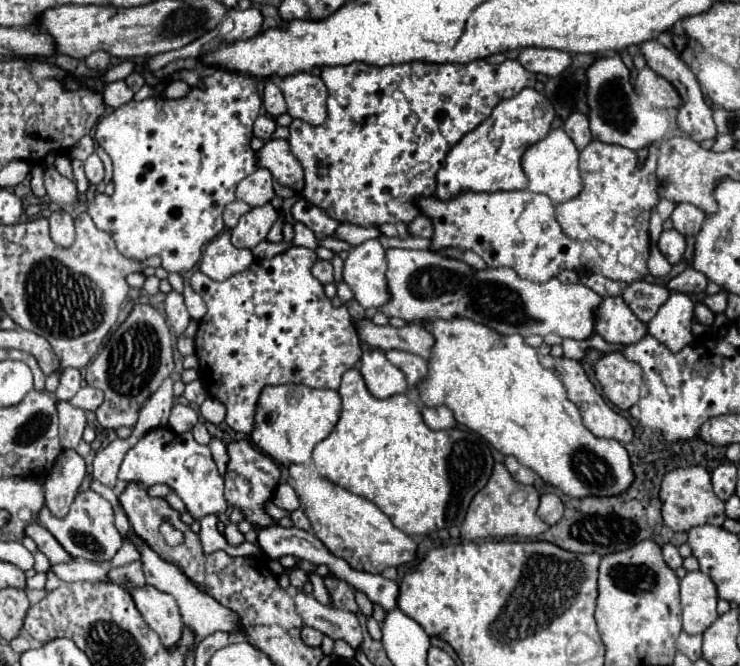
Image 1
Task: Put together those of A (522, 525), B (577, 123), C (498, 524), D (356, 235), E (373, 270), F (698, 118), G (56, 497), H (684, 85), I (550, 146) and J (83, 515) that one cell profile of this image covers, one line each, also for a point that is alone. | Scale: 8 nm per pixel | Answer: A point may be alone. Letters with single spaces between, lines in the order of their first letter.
A C
B
D
E
F H
G
I
J

